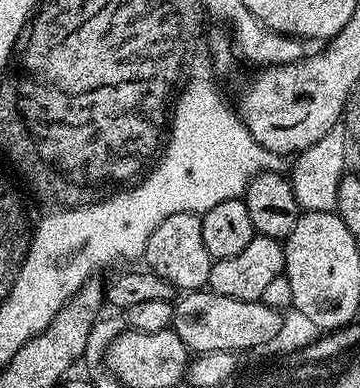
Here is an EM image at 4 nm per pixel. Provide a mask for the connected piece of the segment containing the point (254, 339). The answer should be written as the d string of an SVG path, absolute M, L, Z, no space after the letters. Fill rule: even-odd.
M208 288L190 290L182 293L180 297L176 299L173 307L171 329L191 352L206 354L216 350L253 350L256 346L265 346L268 342L275 341L281 334L282 311L267 308L267 304L260 301L231 300L231 296L219 296Z

